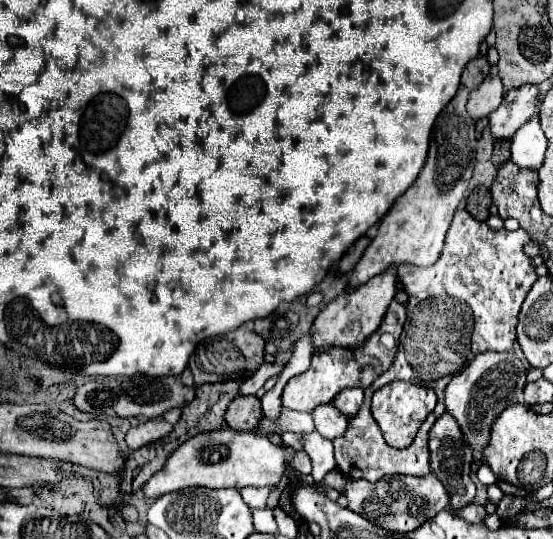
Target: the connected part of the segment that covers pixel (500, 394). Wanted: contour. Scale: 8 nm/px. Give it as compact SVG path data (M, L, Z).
M481 352L477 354L459 376L453 376L445 388L447 412L455 416L465 440L483 450L489 442L489 430L493 420L515 402L523 402L523 386L527 384L527 370L513 352Z

